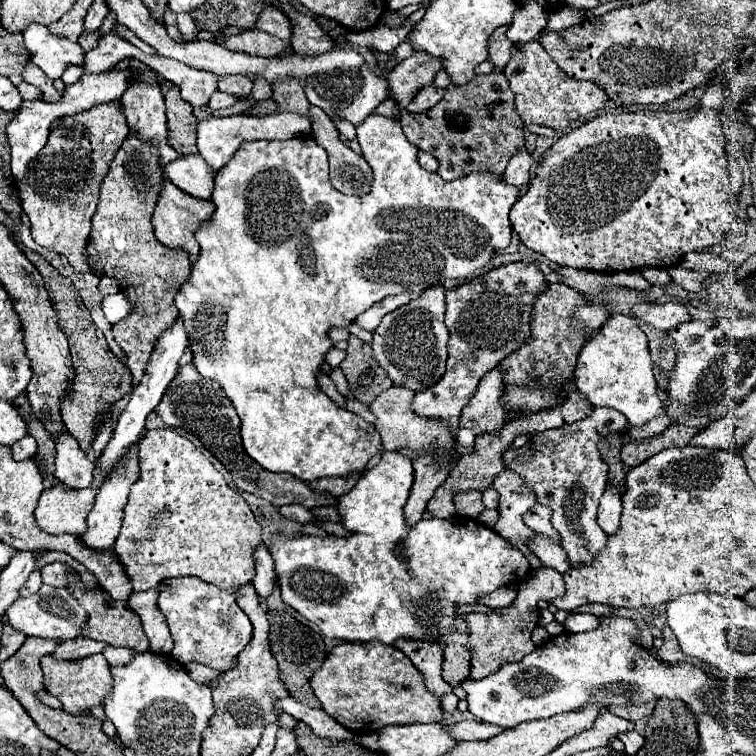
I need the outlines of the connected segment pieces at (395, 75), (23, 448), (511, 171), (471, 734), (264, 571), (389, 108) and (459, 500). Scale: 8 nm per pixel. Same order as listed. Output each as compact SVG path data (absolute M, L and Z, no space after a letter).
M415 52L411 58L397 64L389 74L391 84L391 100L403 100L403 96L413 96L419 92L419 52Z
M23 436L23 440L17 440L13 446L11 446L11 454L15 460L25 460L25 458L33 458L35 454L35 438L31 436Z
M519 148L515 150L515 154L511 156L507 170L505 170L505 180L517 188L523 188L529 182L529 172L533 166L533 156L527 152L527 148Z
M463 720L463 722L451 724L447 728L451 730L455 740L489 740L489 738L503 732L501 726L487 724L487 722L477 722L477 720Z
M259 544L255 548L253 560L255 560L253 586L261 598L267 598L271 594L271 590L275 588L275 568L273 568L273 558L271 558L269 550L265 548L265 544Z
M391 100L381 102L381 104L377 106L377 114L385 116L385 118L395 118L395 120L399 120L399 110L397 110L395 102L391 102Z
M471 490L471 492L461 492L461 494L457 494L457 496L453 498L457 512L459 512L461 516L467 516L467 518L477 518L477 516L485 510L485 506L483 506L483 502L481 502L481 494L483 494L481 490Z

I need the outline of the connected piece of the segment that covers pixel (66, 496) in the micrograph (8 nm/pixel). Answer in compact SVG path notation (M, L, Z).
M63 484L47 486L35 510L37 526L47 534L83 534L87 528L85 518L95 502L95 492L93 486L85 490L67 488Z

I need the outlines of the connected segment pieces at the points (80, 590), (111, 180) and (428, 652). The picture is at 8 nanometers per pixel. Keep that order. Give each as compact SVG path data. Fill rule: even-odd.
M75 572L71 574L71 580L69 580L67 588L73 590L75 600L77 600L77 602L87 610L87 614L89 614L89 622L87 622L87 628L85 628L85 636L87 636L87 638L101 640L101 642L105 642L105 644L109 644L109 646L123 646L123 648L129 648L129 650L133 650L133 652L137 652L137 654L147 652L149 640L147 640L147 636L145 636L145 632L143 632L143 626L141 626L139 616L129 608L129 604L113 600L113 606L111 606L111 596L109 596L109 594L101 592L99 588L95 588L95 590L85 590L85 588L81 586L81 576L75 574Z
M129 134L101 184L101 198L93 216L93 230L87 248L91 264L99 268L97 274L117 278L121 282L121 292L135 304L135 310L113 326L115 342L127 354L127 368L133 374L133 386L139 384L147 368L155 340L175 324L179 312L173 300L191 274L189 256L181 250L163 246L153 236L151 216L161 182L163 176L155 148Z
M397 640L393 644L395 648L399 648L401 652L405 652L407 656L411 656L413 664L423 670L427 688L431 692L435 692L437 698L449 692L453 692L453 686L447 684L441 678L441 664L443 664L443 652L439 648L439 644L435 642L417 642L417 640Z

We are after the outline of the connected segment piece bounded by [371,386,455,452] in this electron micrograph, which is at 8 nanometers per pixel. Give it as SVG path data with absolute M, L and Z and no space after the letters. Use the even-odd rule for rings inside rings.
M393 386L385 392L379 394L379 398L371 404L373 414L377 416L377 432L381 434L383 440L383 448L385 450L397 450L397 448L411 448L417 452L427 452L427 448L435 446L435 448L445 448L445 452L449 452L449 448L455 448L455 436L447 430L447 424L441 424L441 420L429 420L423 416L417 416L411 410L411 398L413 392L403 388L403 386Z

